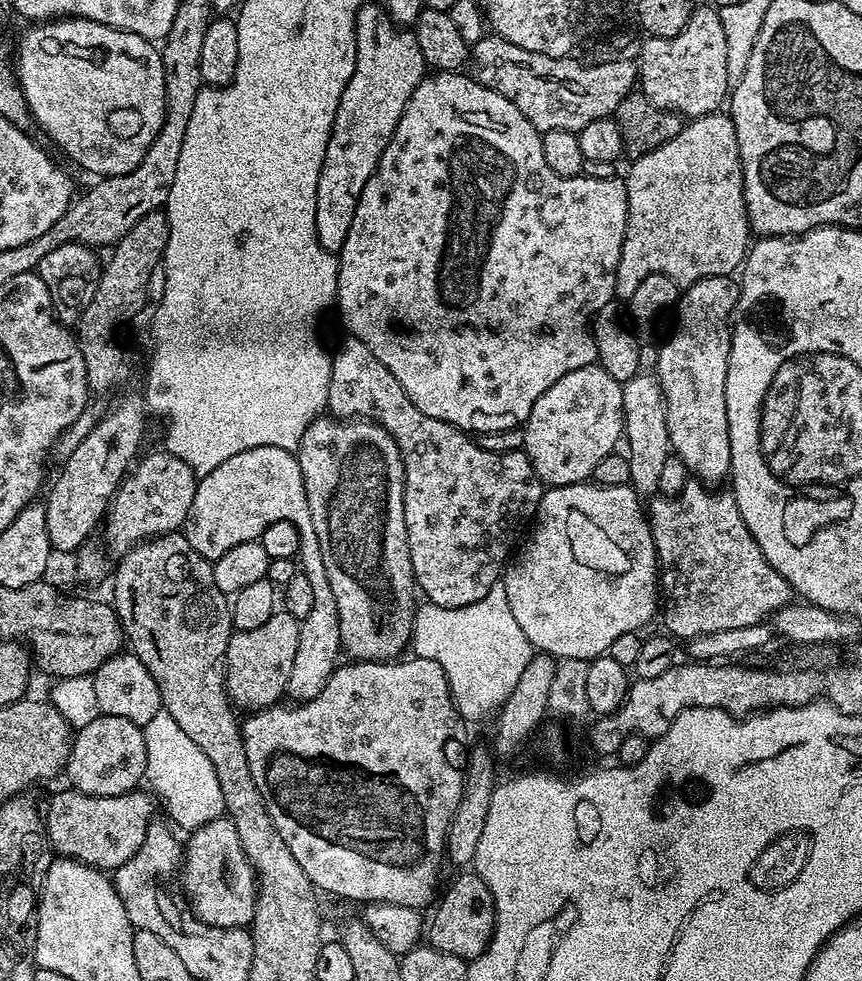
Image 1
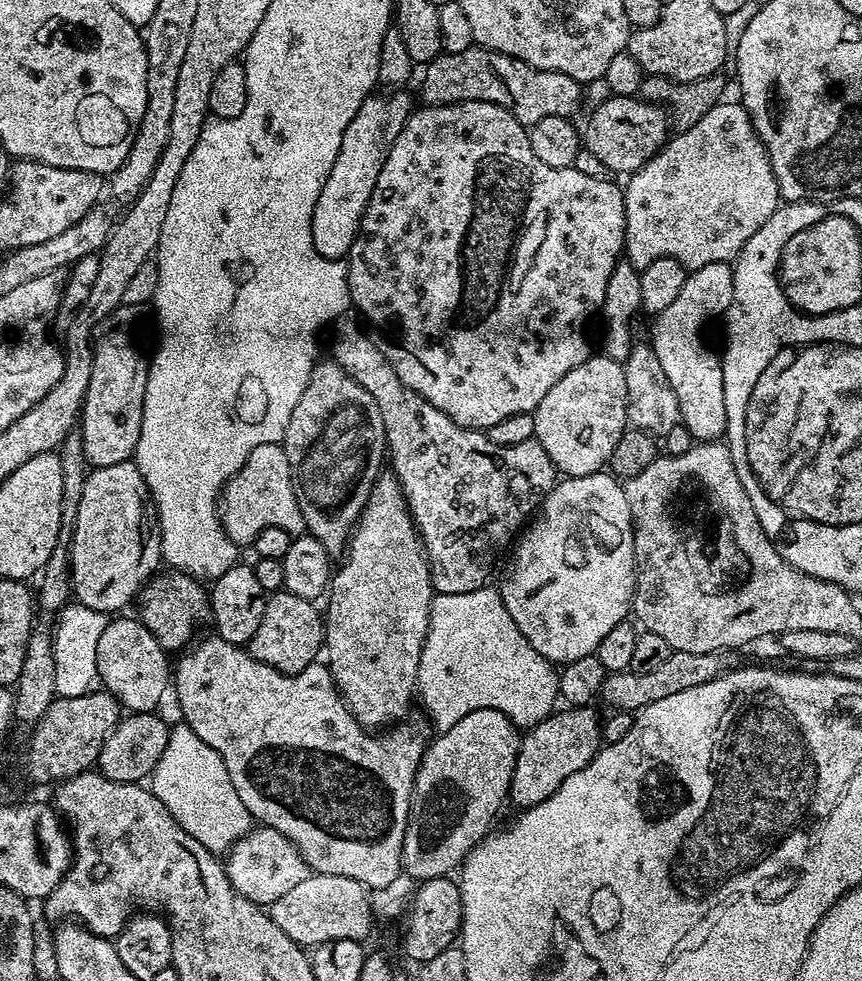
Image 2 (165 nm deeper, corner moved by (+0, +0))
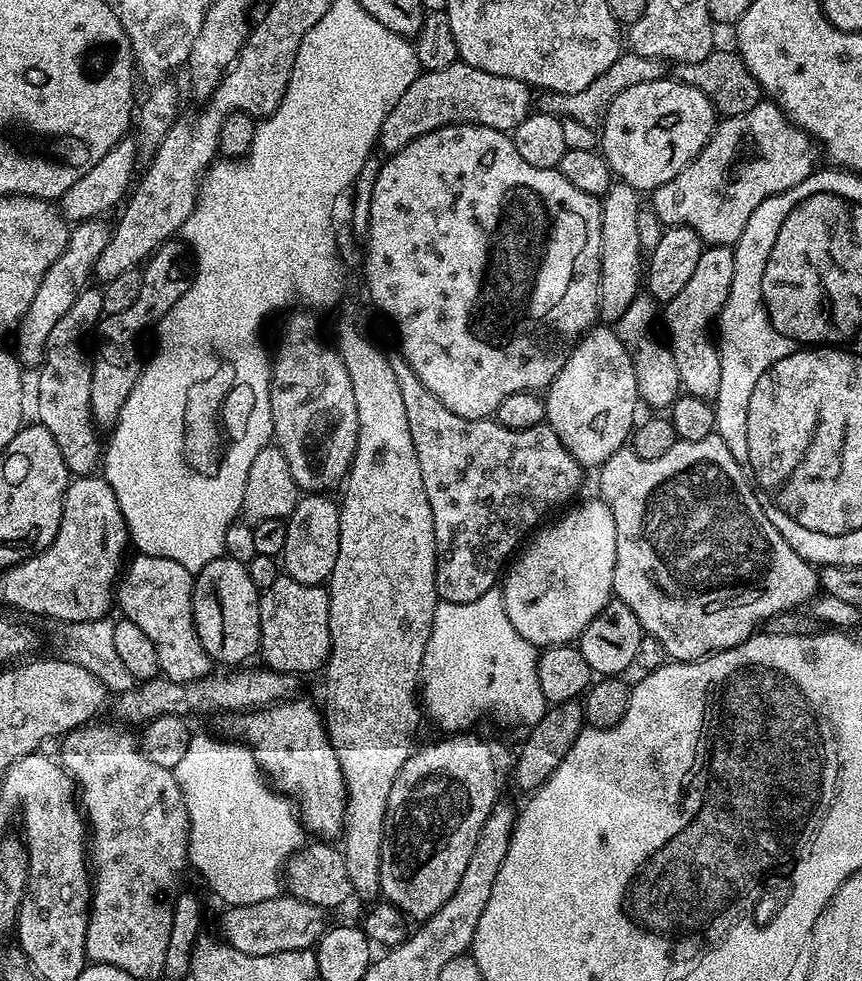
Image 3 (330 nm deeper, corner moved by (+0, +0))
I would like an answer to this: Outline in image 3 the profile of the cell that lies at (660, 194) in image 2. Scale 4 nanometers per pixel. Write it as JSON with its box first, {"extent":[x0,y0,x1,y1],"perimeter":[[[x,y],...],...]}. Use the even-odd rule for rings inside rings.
{"extent":[651,98,814,245],"perimeter":[[[762,98],[754,110],[723,117],[704,149],[670,182],[651,193],[652,208],[664,226],[692,228],[705,245],[736,245],[750,214],[766,198],[798,186],[814,171],[814,141],[777,104]]]}

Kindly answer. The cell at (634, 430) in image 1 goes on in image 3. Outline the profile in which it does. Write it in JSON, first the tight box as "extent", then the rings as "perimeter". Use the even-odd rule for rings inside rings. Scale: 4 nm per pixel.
{"extent":[614,294,681,410],"perimeter":[[[641,294],[634,298],[634,302],[630,302],[630,306],[626,306],[626,314],[622,314],[622,318],[616,321],[614,331],[632,356],[641,401],[645,405],[648,403],[652,410],[668,410],[676,397],[681,395],[680,375],[678,362],[674,362],[671,343],[665,342],[662,336],[660,341],[659,334],[652,329],[655,320],[657,323],[658,305],[655,298]]]}

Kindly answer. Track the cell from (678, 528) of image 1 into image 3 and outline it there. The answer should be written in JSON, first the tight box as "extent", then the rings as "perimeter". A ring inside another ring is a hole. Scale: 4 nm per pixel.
{"extent":[598,434,820,663],"perimeter":[[[713,434],[698,442],[677,440],[674,446],[670,446],[670,450],[666,450],[666,454],[662,454],[662,458],[638,458],[633,448],[625,446],[610,454],[610,458],[600,465],[598,475],[600,475],[599,499],[603,500],[606,506],[610,506],[610,514],[614,514],[616,561],[612,590],[615,599],[630,606],[630,610],[634,610],[645,633],[660,640],[669,659],[677,663],[688,663],[740,645],[761,627],[764,620],[799,609],[817,595],[820,587],[817,569],[802,559],[790,546],[790,542],[786,542],[786,538],[778,534],[774,522],[766,518],[755,491],[744,474],[744,469],[738,466],[734,454],[730,454],[726,442],[720,435]]]}

